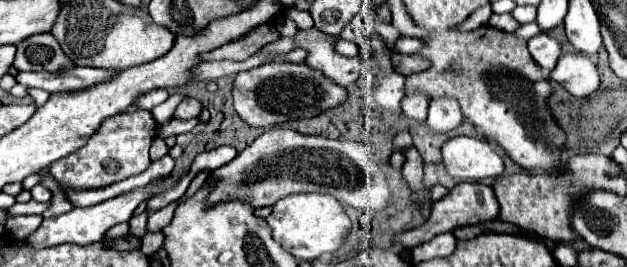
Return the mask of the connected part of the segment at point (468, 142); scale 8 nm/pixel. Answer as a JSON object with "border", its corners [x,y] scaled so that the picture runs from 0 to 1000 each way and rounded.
{"border":[[[729,509],[707,539],[707,614],[726,667],[770,674],[802,652],[802,592],[764,517]]]}

